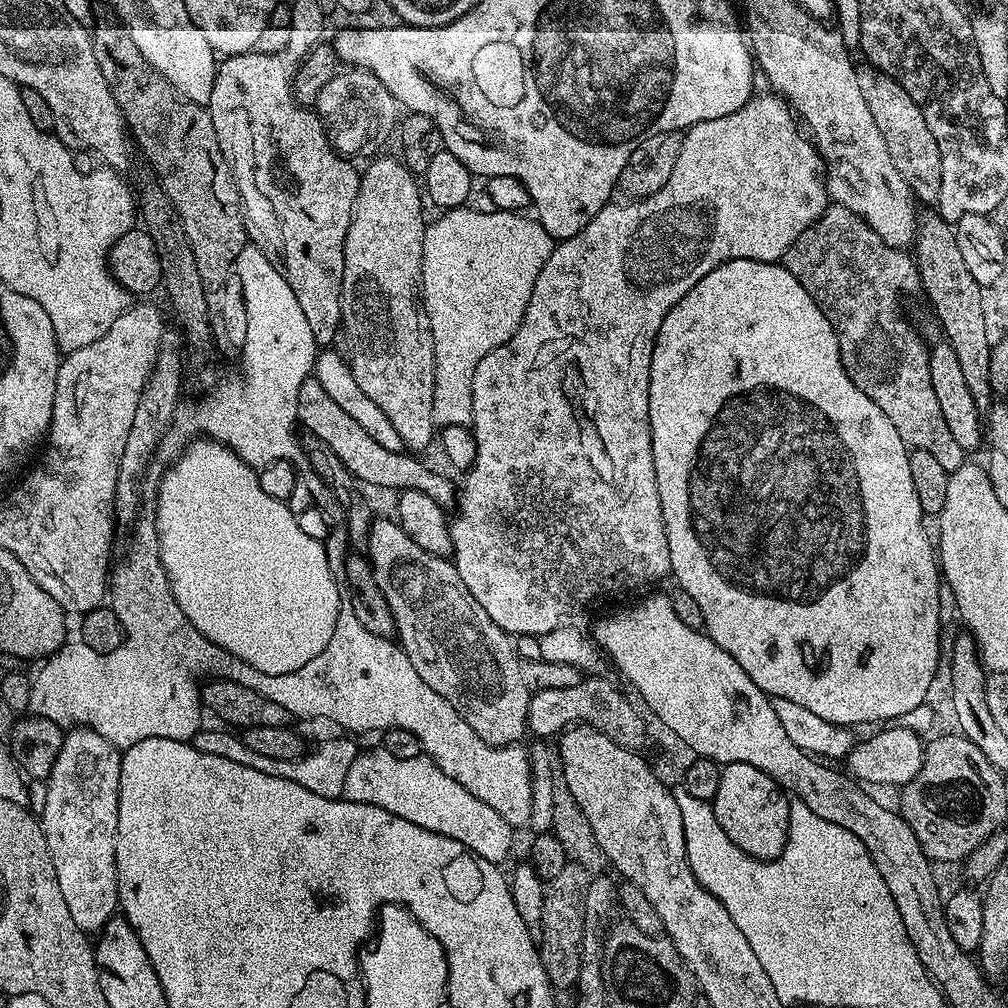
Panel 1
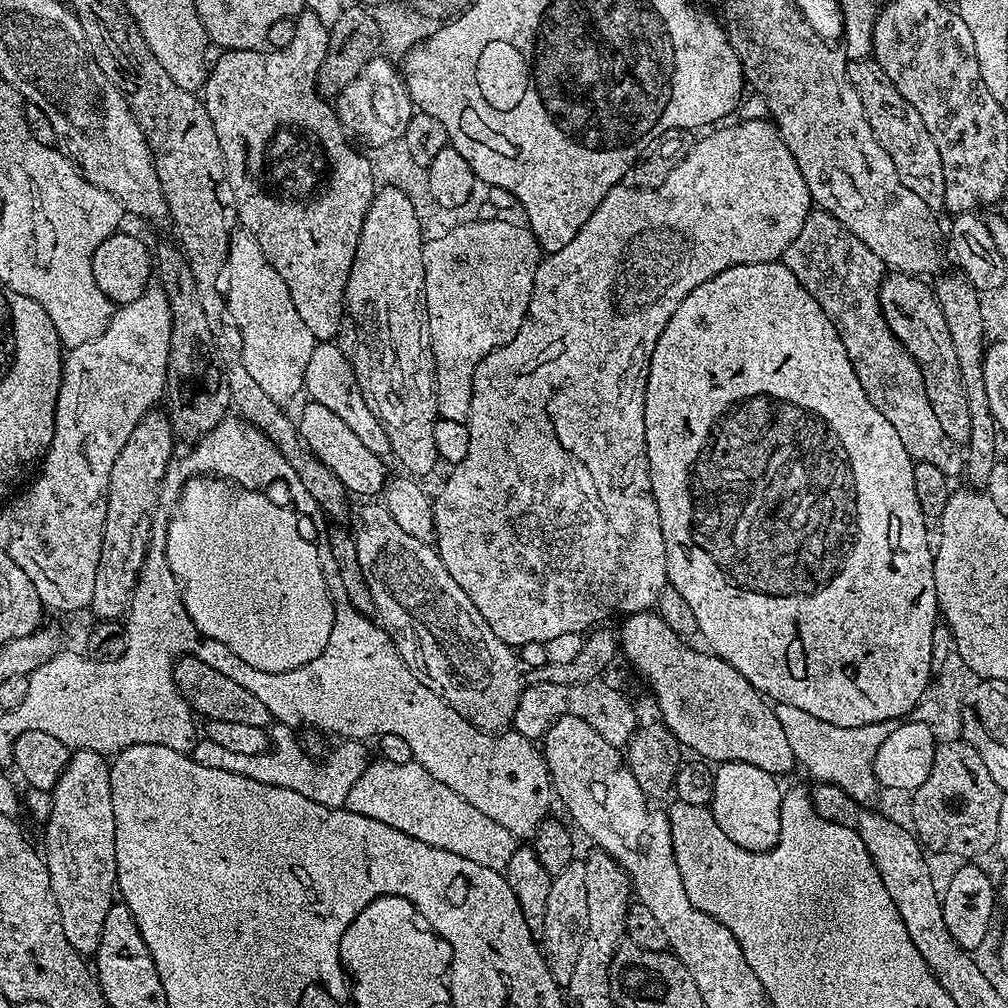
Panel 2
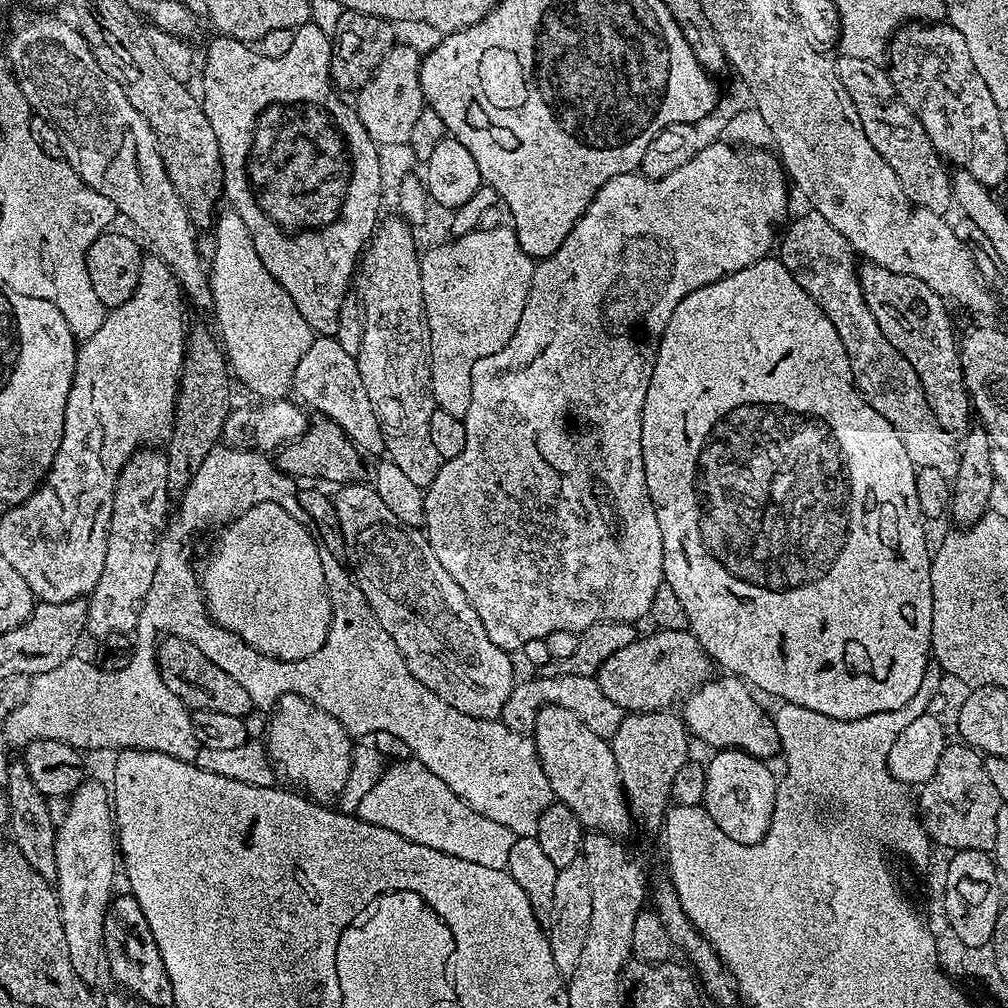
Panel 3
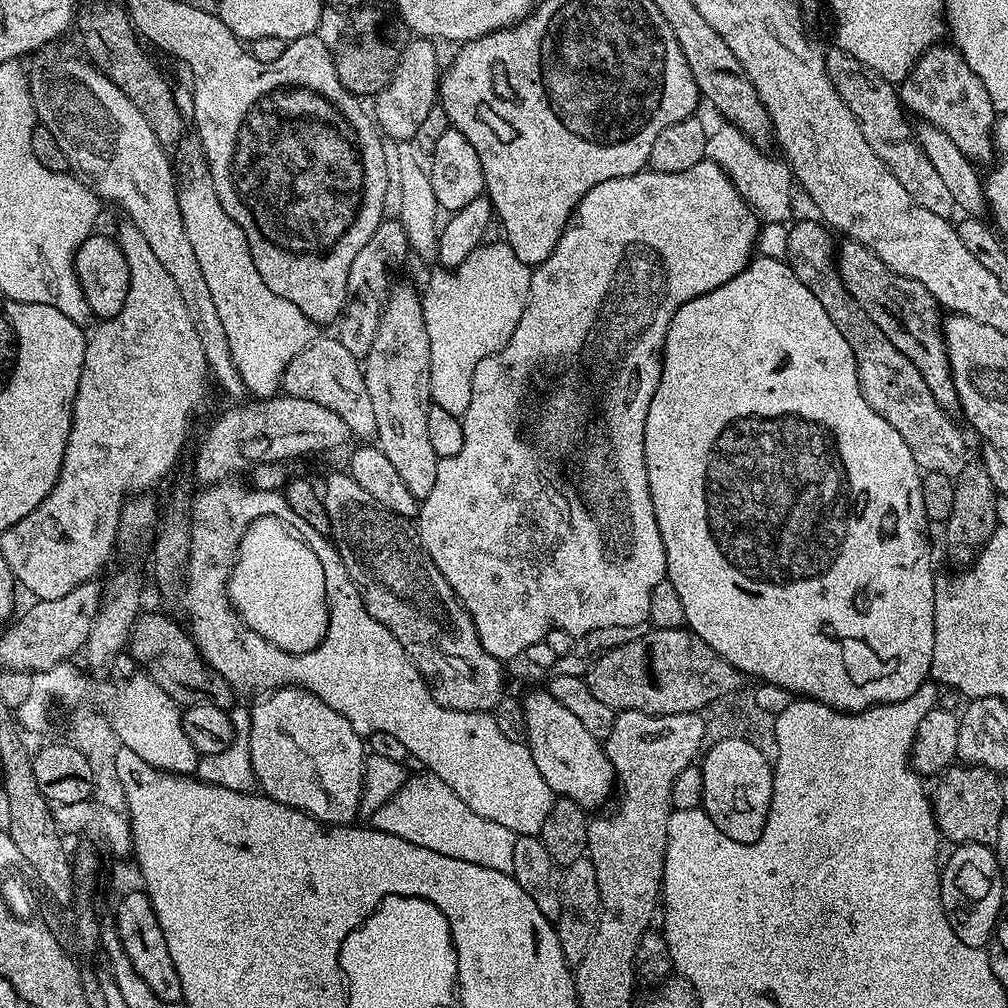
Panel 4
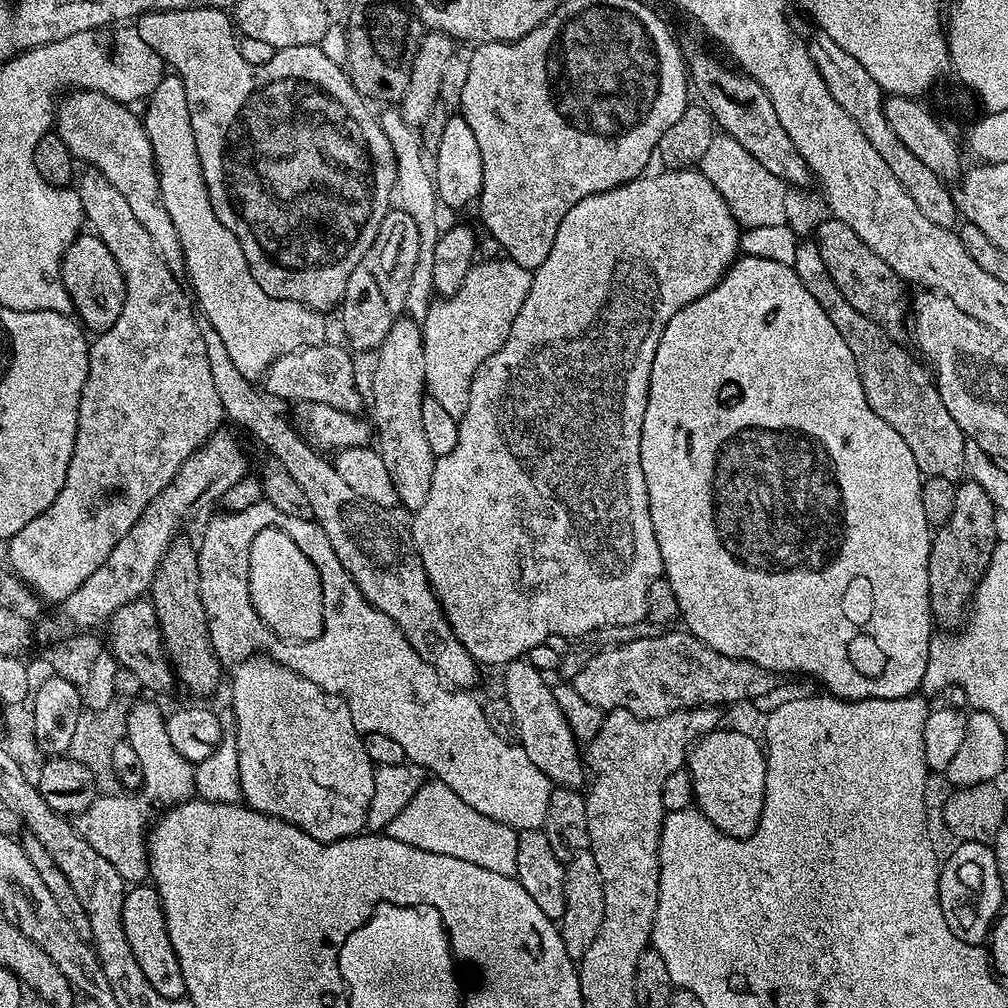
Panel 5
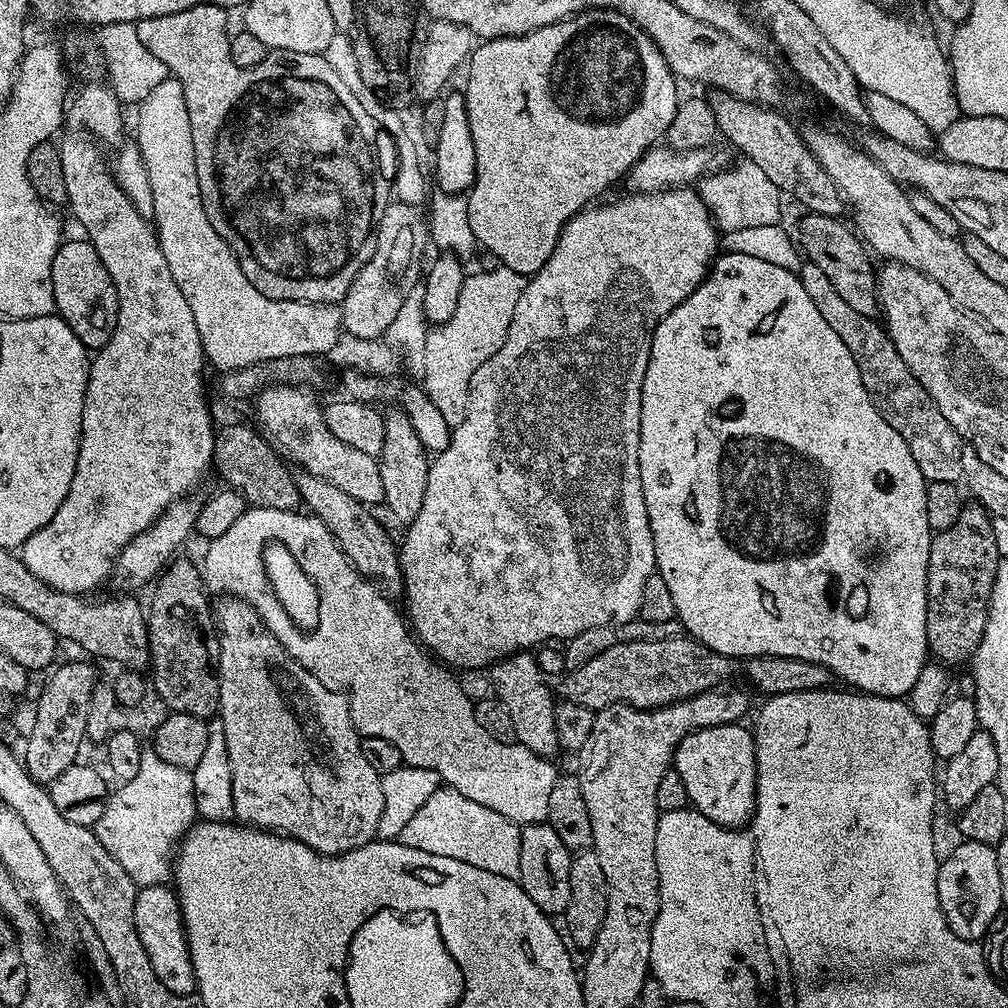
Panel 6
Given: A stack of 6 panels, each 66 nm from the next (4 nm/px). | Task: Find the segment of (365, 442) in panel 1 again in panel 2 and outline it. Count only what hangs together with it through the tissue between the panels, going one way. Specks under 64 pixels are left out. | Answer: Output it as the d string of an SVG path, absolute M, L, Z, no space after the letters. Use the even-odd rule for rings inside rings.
M306 403L304 413L298 417L299 433L304 436L316 458L329 467L346 486L349 493L364 496L360 498L376 498L385 491L390 479L390 471L384 463L385 457L374 453L361 441L346 422L342 422L327 406Z

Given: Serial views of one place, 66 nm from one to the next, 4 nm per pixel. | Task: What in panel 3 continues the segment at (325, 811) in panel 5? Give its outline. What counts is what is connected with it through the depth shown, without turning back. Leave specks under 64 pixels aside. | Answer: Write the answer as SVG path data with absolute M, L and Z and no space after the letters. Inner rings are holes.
M294 694L282 697L271 716L266 749L275 771L301 784L305 788L301 789L311 799L325 806L331 805L332 799L335 801L341 795L350 774L353 737L348 735L342 722L326 714L326 710Z

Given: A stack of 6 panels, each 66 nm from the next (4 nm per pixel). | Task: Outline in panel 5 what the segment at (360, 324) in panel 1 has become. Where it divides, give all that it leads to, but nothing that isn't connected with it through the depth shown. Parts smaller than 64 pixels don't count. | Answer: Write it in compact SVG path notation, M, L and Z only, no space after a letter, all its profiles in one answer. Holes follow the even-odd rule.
M411 318L396 320L374 357L376 369L372 372L371 416L374 436L382 462L386 462L386 470L390 470L390 480L394 482L394 490L400 499L399 507L409 508L409 513L415 514L422 510L426 494L430 494L430 481L434 478L438 459L430 450L430 442L426 442L426 430L422 430L426 354L421 325Z

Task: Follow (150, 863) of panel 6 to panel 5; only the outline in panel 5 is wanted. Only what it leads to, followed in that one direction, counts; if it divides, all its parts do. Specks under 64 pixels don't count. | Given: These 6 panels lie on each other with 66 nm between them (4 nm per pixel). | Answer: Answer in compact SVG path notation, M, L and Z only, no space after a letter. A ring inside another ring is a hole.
M138 703L129 707L126 739L134 754L138 754L142 781L138 788L140 796L100 796L88 811L79 813L74 820L78 835L86 838L86 842L90 842L90 846L94 846L94 850L98 850L98 854L102 854L102 858L106 858L106 862L110 862L110 866L114 866L114 870L132 886L143 885L150 876L148 833L150 821L157 815L156 808L164 810L174 804L183 804L185 800L193 799L196 790L196 769L174 750L165 713L160 713L152 704Z

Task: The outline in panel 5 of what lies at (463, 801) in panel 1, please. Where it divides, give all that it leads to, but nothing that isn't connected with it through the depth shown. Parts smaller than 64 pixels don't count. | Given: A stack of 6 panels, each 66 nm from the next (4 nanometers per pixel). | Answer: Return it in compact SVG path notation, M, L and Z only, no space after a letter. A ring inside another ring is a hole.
M432 778L423 784L410 802L396 817L389 821L386 834L416 846L418 850L430 850L430 854L446 854L446 858L462 858L462 862L474 862L482 870L494 870L494 874L515 877L518 870L518 833L502 822L494 822L486 814L478 814L474 806L466 806L450 786Z

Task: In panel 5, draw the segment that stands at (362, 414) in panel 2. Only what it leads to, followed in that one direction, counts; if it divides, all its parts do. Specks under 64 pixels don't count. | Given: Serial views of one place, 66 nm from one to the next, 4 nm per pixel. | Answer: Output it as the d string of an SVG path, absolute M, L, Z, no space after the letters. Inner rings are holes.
M325 342L282 355L266 371L262 380L263 389L269 396L290 404L323 402L346 413L361 413L362 394L355 376L353 355L341 346Z

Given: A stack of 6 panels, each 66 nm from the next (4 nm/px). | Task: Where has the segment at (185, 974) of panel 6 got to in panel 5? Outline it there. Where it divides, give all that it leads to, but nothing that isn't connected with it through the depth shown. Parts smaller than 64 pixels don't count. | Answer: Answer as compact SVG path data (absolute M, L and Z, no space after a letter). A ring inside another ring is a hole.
M132 886L124 893L122 904L122 926L126 930L126 940L130 942L130 950L134 950L134 958L138 966L142 966L142 972L146 974L146 980L162 998L181 999L186 993L186 978L182 976L182 966L178 964L178 958L171 945L170 934L166 928L166 918L160 905L160 895L152 886Z

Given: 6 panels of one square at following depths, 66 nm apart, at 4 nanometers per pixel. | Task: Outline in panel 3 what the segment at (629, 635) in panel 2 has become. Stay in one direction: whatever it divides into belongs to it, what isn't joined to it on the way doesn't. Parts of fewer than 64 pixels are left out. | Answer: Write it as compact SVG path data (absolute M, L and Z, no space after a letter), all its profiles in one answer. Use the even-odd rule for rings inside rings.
M717 675L701 688L688 693L682 704L682 719L689 733L709 744L712 750L736 748L762 761L771 761L771 756L781 751L776 721L769 713L768 716L764 713L763 706L752 695L753 689L739 676Z

